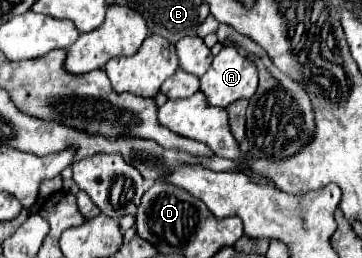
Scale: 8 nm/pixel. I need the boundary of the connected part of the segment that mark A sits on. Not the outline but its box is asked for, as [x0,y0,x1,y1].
[200,46,256,108]

